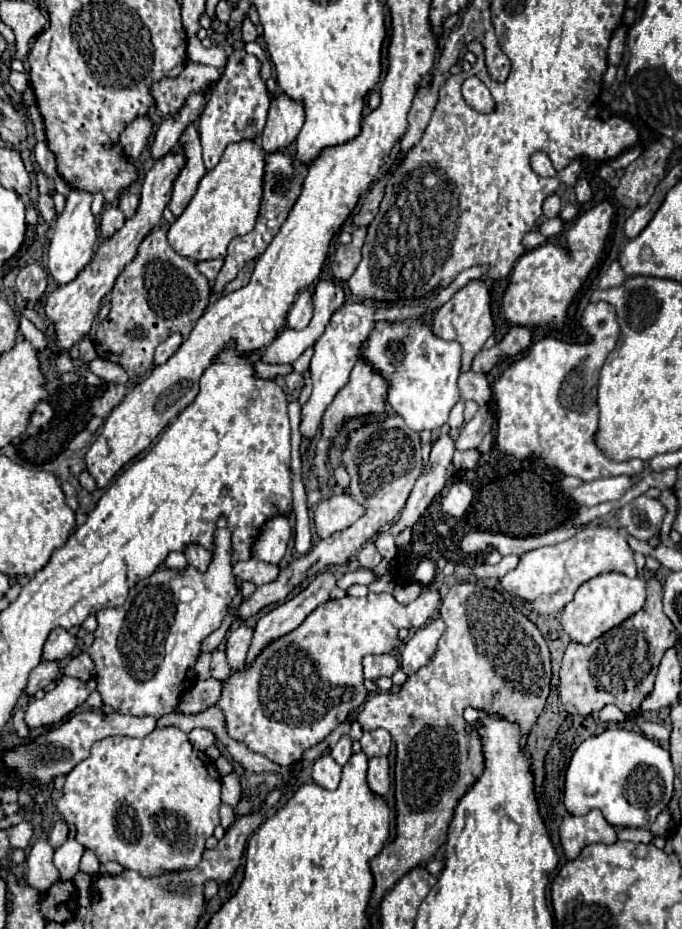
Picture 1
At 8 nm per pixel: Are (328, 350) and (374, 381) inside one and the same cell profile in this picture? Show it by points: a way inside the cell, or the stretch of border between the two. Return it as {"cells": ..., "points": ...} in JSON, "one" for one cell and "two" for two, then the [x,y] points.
{"cells":"two","points":[[316,438],[318,438],[319,425],[326,408],[334,401],[336,394],[348,384],[350,374],[360,355]]}

